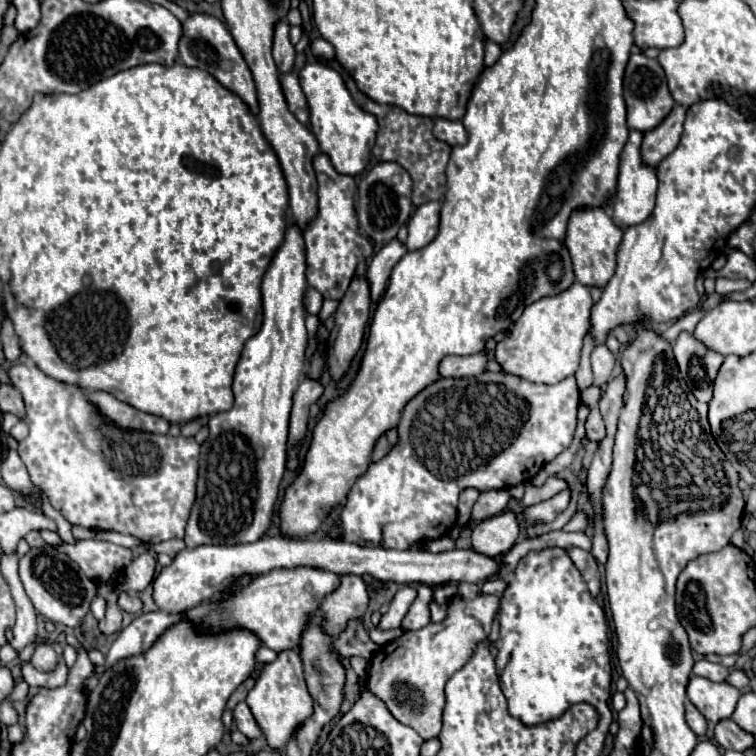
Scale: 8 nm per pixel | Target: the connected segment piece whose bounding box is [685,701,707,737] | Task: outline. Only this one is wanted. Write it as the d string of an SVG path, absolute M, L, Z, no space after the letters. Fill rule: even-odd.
M685 701L685 709L687 709L687 725L689 725L699 737L705 737L705 733L707 733L707 719L693 707L691 701Z

